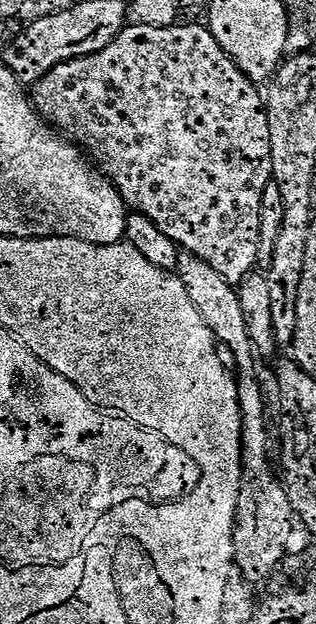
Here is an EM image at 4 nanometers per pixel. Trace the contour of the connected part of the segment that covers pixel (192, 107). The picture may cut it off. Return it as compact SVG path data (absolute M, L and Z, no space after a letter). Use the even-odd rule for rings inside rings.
M134 22L123 27L118 37L106 48L80 56L76 60L66 60L63 64L56 65L47 76L40 78L32 88L32 103L41 119L61 130L88 153L89 159L117 188L127 206L156 222L156 226L160 226L160 230L164 230L164 234L168 234L168 238L172 238L181 251L196 254L196 258L204 258L204 262L208 262L208 266L212 266L212 270L219 272L225 280L238 282L249 272L255 271L257 264L254 263L260 255L258 238L262 230L262 191L272 180L270 127L266 121L263 93L258 93L259 85L235 66L233 58L218 45L209 27L202 25L201 28L198 24L190 23L169 24L168 27L161 28Z

